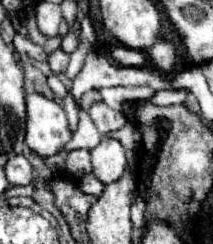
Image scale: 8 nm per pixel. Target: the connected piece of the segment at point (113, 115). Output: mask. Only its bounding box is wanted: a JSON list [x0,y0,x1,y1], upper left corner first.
[88,103,128,131]

